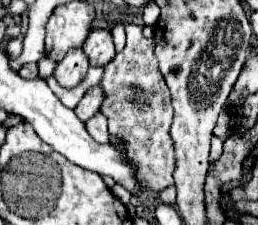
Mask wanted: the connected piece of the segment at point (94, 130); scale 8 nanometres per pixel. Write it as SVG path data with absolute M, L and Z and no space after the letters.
M102 114L96 116L96 118L92 118L86 126L88 126L90 136L92 136L96 142L106 144L106 142L110 140L110 136L108 136L108 122L106 122L106 118L104 118Z

